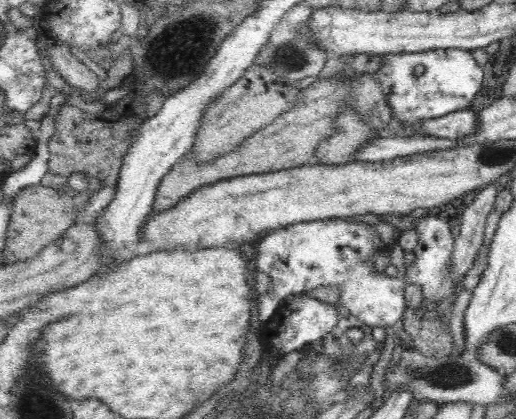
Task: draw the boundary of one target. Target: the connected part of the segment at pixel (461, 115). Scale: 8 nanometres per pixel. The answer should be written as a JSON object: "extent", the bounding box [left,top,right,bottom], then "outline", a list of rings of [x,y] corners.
{"extent":[416,108,478,140],"outline":[[[465,108],[441,117],[420,121],[416,129],[436,138],[460,140],[472,134],[478,125],[478,114]]]}

